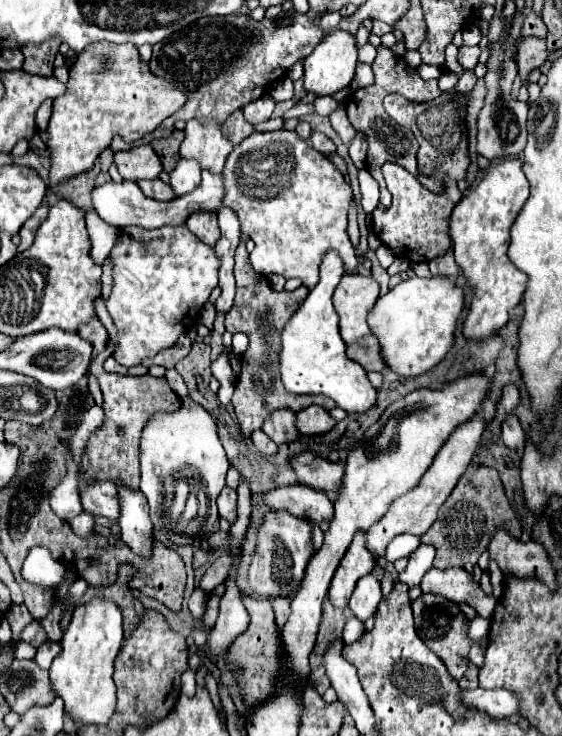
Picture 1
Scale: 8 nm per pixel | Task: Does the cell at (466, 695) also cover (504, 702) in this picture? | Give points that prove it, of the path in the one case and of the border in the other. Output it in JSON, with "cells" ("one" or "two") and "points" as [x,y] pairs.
{"cells":"one","points":[[499,709]]}

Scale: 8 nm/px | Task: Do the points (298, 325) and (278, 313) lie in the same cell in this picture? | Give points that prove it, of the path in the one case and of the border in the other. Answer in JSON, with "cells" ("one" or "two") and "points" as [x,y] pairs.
{"cells":"two","points":[[310,291],[307,299],[301,304],[297,312],[293,314],[293,317],[289,320],[282,333],[282,348],[279,354],[282,377]]}

